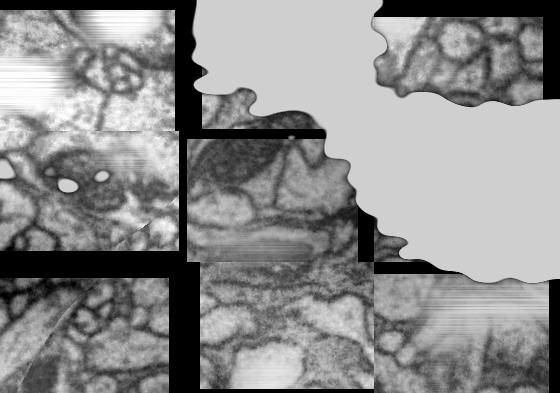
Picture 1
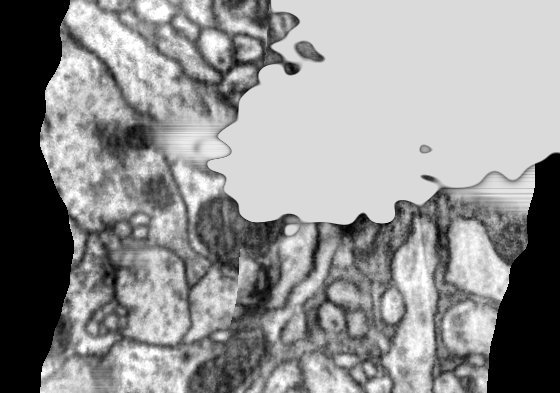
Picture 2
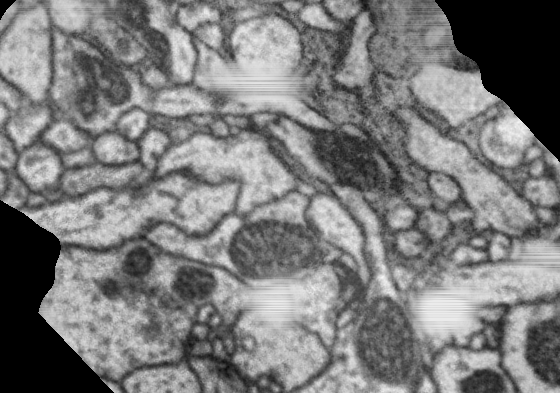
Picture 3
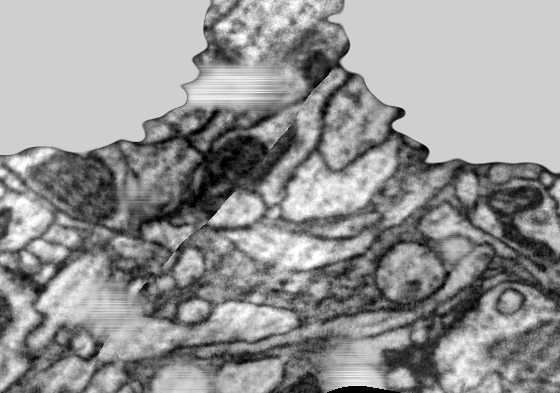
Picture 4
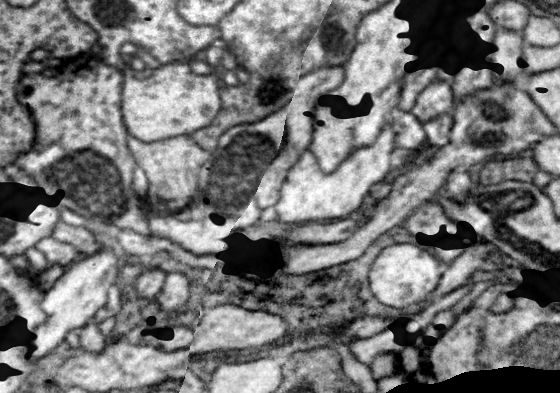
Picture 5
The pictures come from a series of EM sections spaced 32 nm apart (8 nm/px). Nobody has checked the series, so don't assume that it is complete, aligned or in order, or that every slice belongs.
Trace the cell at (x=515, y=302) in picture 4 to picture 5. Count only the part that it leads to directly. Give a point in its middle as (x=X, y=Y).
(x=505, y=303)

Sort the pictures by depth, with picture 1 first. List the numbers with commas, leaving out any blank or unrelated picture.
1, 3, 2, 5, 4

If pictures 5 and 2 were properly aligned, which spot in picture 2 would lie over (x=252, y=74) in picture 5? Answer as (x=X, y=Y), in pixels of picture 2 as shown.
(x=141, y=209)

